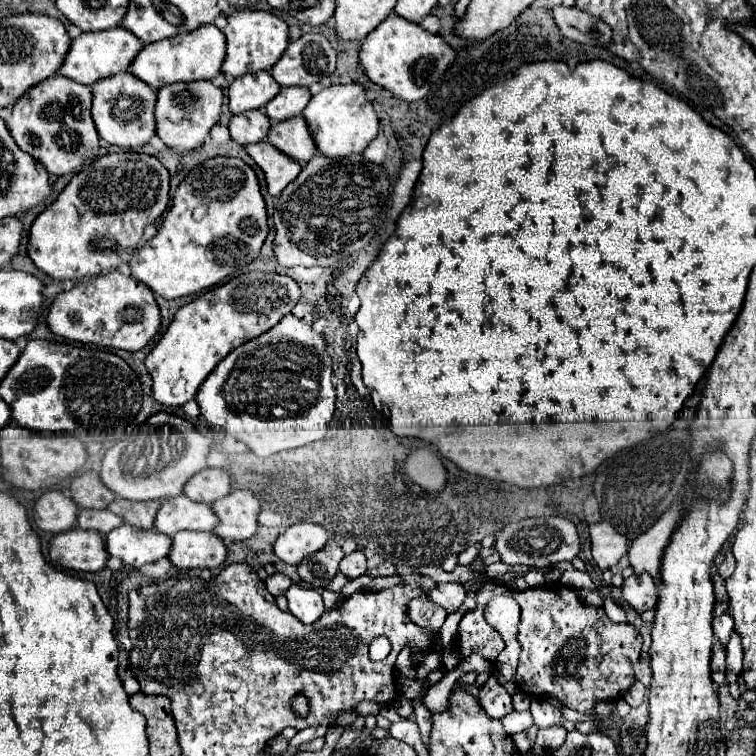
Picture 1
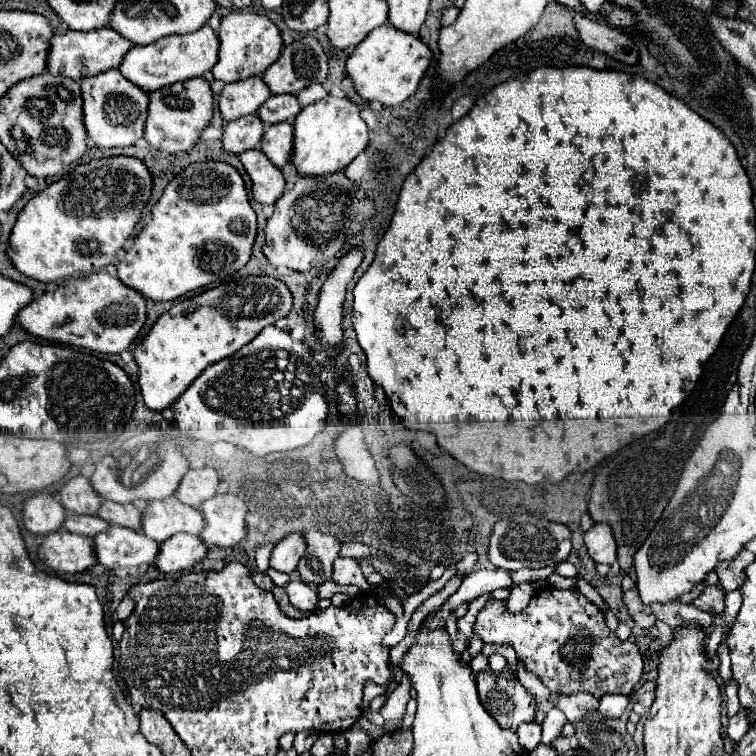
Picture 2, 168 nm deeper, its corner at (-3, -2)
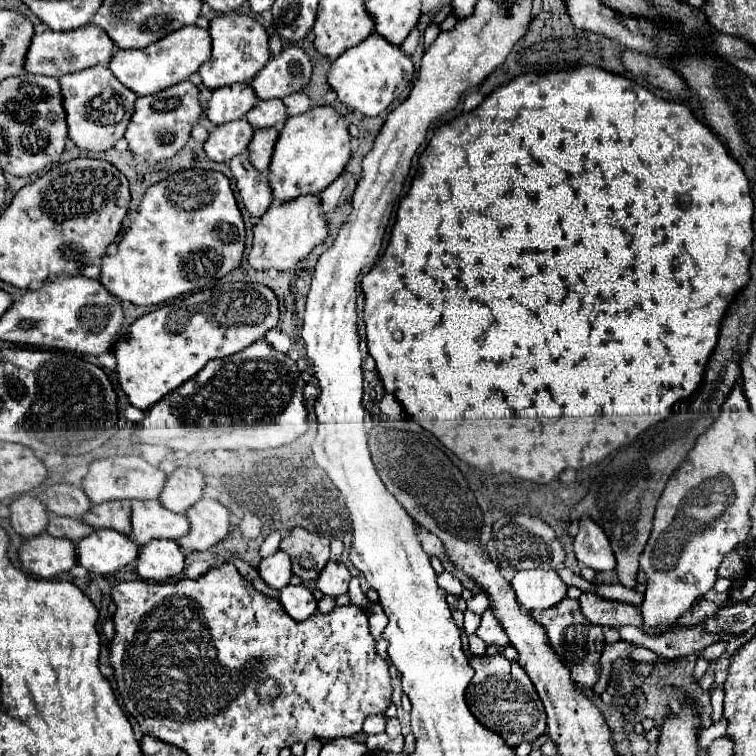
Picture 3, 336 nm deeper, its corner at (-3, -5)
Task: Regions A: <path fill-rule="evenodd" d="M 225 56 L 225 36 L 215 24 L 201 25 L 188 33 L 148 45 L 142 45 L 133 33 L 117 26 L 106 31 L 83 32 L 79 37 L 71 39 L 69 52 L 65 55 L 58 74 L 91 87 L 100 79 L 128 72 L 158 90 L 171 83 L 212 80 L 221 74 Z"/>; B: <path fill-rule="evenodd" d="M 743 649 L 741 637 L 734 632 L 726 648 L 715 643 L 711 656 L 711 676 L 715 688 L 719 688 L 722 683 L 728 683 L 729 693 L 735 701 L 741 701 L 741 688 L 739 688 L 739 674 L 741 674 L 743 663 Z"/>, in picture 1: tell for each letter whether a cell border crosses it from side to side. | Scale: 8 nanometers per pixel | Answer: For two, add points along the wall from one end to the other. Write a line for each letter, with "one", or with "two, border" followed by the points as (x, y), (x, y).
A: two, border (143, 45), (130, 61), (128, 71)
B: two, border (726, 648), (725, 665), (726, 681)

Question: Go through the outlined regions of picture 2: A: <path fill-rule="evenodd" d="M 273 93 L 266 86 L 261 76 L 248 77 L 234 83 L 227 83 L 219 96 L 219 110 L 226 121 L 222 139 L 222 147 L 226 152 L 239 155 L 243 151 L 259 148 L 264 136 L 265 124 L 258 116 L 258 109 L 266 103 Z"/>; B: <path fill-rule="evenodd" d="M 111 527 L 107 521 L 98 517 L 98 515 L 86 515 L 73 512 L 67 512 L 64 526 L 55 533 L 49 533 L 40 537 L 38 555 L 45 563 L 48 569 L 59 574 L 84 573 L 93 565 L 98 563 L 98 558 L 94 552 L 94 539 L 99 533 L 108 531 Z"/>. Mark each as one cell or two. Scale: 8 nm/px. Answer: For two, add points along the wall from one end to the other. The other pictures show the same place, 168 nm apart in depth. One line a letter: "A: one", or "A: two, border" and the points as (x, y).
A: two, border (256, 112), (245, 114), (226, 122)
B: two, border (63, 528), (78, 534), (92, 537)

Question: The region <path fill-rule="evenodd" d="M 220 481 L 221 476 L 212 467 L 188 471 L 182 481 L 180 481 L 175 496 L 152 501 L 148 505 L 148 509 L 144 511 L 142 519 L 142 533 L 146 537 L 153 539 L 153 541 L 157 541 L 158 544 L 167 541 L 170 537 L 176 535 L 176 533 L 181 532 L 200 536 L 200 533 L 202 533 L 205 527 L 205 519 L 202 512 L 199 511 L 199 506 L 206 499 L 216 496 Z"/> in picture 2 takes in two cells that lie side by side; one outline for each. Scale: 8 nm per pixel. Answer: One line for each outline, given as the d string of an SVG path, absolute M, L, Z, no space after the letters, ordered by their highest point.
M212 467L192 469L180 481L175 497L186 505L199 508L206 499L216 496L220 481L221 476Z
M175 496L152 501L142 519L142 533L158 544L181 532L200 536L204 527L199 508L186 505Z

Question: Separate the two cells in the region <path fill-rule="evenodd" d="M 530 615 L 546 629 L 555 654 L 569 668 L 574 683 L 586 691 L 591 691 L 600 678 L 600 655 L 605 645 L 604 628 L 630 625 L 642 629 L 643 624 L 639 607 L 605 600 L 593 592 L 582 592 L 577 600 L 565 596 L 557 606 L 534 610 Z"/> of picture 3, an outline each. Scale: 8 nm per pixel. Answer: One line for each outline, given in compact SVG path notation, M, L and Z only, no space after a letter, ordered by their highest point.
M582 592L579 597L581 614L593 625L607 627L635 626L642 629L639 607L600 598L593 592Z
M565 596L557 606L551 606L545 610L534 610L530 615L546 629L546 635L555 654L569 668L574 683L582 690L591 691L600 678L600 655L605 645L604 628L588 622L581 614L579 599L574 600L568 596Z

